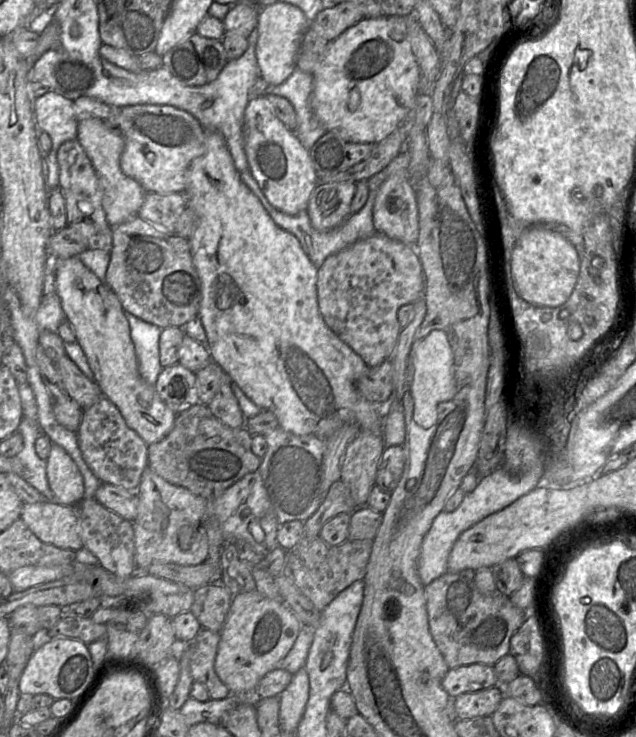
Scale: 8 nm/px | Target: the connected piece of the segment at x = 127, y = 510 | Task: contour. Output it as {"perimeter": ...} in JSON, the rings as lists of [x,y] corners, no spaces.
{"perimeter":[[[101,483],[94,499],[107,509],[133,522],[137,515],[138,495],[123,487]]]}

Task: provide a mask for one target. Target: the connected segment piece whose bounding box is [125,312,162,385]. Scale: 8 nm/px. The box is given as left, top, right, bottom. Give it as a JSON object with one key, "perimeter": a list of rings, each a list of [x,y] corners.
{"perimeter":[[[125,312],[130,336],[134,344],[141,377],[150,385],[155,385],[162,370],[159,359],[159,337],[162,329]]]}

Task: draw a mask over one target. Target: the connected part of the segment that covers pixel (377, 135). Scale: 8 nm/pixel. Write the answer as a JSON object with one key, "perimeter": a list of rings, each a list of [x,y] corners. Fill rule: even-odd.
{"perimeter":[[[405,16],[363,18],[329,42],[324,58],[313,73],[311,107],[326,131],[338,131],[352,143],[378,144],[389,136],[414,107],[421,90],[421,70],[412,51]]]}

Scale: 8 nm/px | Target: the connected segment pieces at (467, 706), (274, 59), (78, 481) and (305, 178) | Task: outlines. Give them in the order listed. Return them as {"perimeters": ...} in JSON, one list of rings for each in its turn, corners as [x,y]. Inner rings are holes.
{"perimeters":[[[[496,685],[455,697],[455,709],[460,720],[491,716],[505,696],[503,686]]],[[[277,1],[260,8],[258,17],[256,58],[260,76],[271,85],[286,81],[296,68],[296,60],[302,37],[310,26],[303,11],[289,3]]],[[[54,443],[46,459],[46,475],[57,504],[75,506],[83,499],[84,482],[78,467],[66,451]]],[[[264,97],[251,99],[246,107],[244,148],[249,170],[270,204],[288,215],[305,211],[313,190],[319,184],[310,151],[276,117]]]]}

